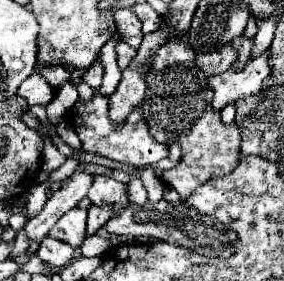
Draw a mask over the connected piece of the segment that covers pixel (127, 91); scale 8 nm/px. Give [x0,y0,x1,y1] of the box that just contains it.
[110,63,146,123]

